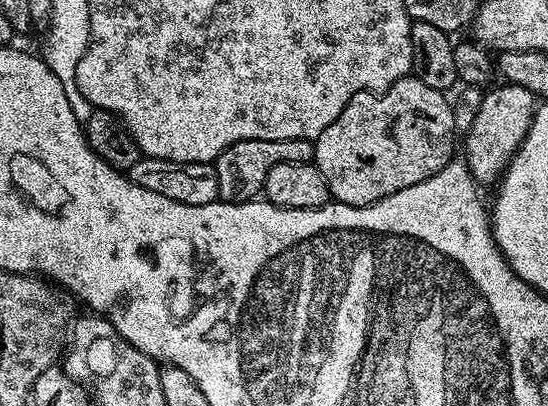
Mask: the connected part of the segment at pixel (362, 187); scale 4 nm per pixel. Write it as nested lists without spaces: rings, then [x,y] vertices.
[[[415,77],[398,80],[388,91],[359,91],[314,141],[314,162],[322,177],[326,177],[329,196],[351,207],[369,207],[402,189],[410,189],[410,185],[427,183],[439,175],[443,167],[449,166],[452,146],[458,143],[453,104],[448,98],[445,92],[430,89],[430,85],[422,85]]]

